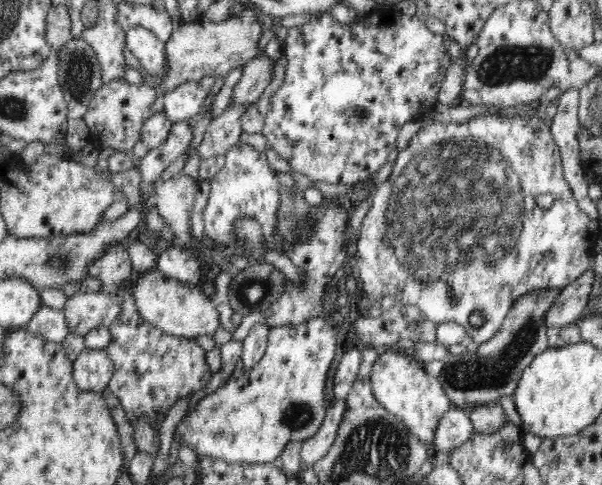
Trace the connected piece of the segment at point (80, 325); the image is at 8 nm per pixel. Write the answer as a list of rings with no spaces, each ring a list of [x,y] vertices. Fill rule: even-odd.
[[[79,291],[63,307],[69,331],[84,336],[91,329],[111,325],[121,313],[121,296],[115,293]]]

